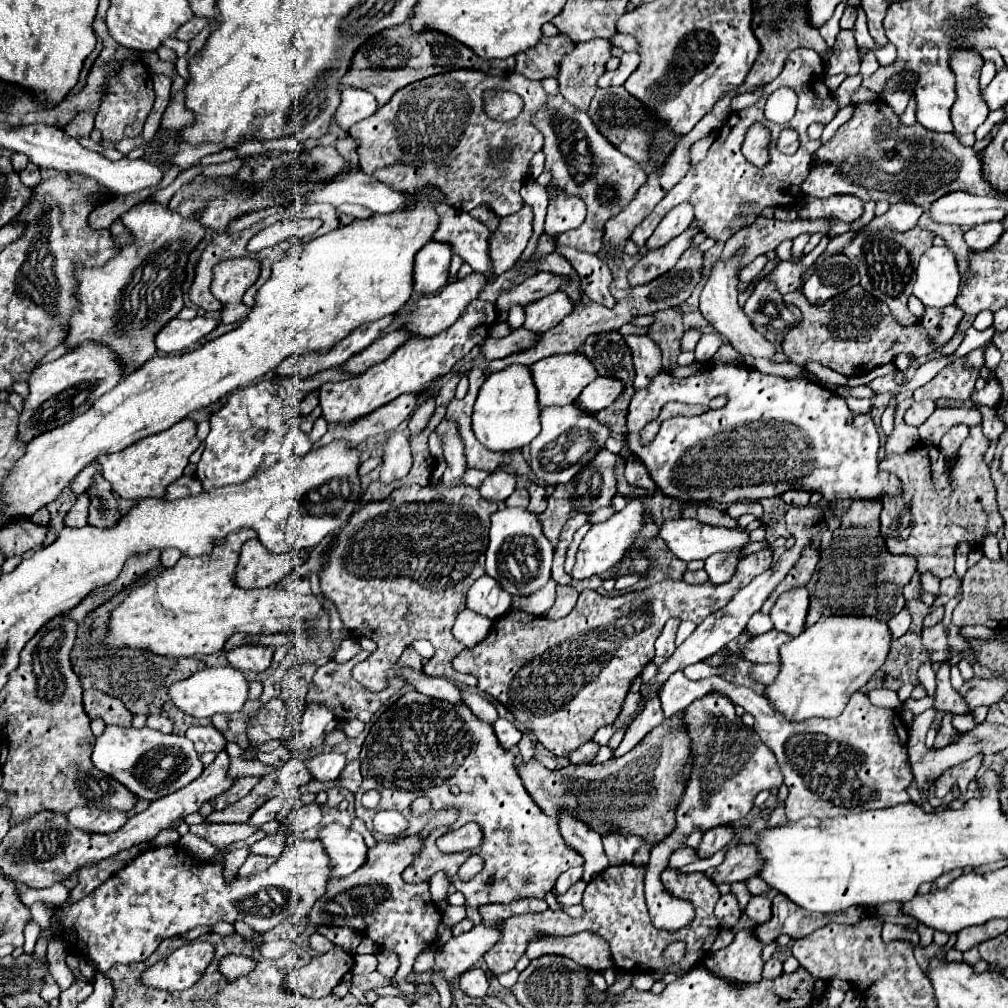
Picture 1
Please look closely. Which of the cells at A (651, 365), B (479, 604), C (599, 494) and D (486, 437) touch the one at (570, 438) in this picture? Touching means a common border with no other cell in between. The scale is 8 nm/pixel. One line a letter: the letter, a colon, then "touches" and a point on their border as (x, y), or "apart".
A: apart
B: apart
C: touches (581, 470)
D: touches (540, 426)

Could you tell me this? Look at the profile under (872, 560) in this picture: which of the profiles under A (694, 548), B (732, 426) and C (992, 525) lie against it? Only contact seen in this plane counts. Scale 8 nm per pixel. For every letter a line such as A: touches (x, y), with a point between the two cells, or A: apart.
A: apart
B: touches (867, 500)
C: touches (885, 544)

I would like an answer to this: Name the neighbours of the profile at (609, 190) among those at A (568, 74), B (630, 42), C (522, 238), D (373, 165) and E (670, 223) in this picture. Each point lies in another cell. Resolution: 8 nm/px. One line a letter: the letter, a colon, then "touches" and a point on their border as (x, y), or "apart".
A: touches (571, 104)
B: apart
C: apart
D: touches (537, 126)
E: apart

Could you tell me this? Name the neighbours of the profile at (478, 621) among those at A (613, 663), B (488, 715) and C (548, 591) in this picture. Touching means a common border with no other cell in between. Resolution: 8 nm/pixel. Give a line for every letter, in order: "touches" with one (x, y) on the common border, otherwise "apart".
A: touches (483, 640)
B: apart
C: apart

